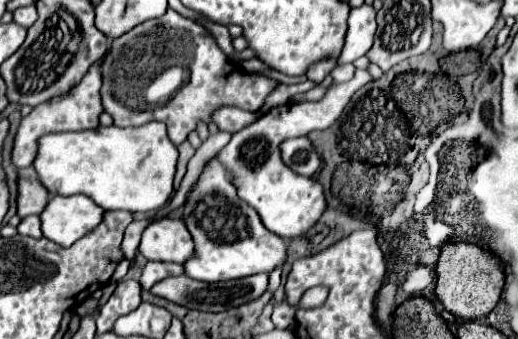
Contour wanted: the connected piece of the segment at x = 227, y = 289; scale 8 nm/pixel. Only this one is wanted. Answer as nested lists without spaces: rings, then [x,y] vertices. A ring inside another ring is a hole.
[[[255,274],[255,276],[241,278],[241,280],[215,282],[215,284],[199,282],[199,280],[193,280],[189,276],[169,276],[169,278],[161,280],[161,282],[157,282],[151,288],[151,292],[161,296],[161,298],[167,298],[171,302],[177,302],[181,306],[187,306],[187,308],[197,308],[197,310],[203,310],[203,312],[223,312],[223,310],[237,308],[241,304],[247,304],[247,302],[253,302],[253,300],[261,298],[263,292],[267,290],[267,284],[269,284],[267,274]]]

